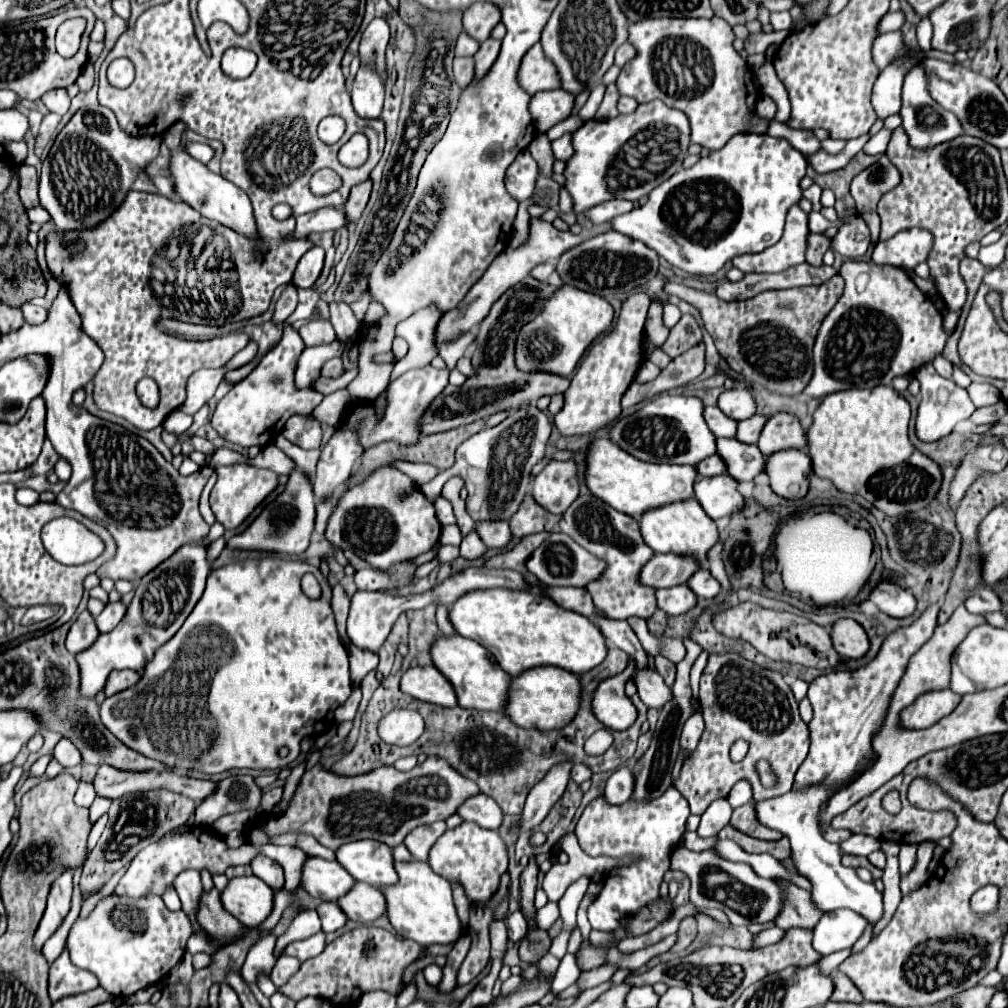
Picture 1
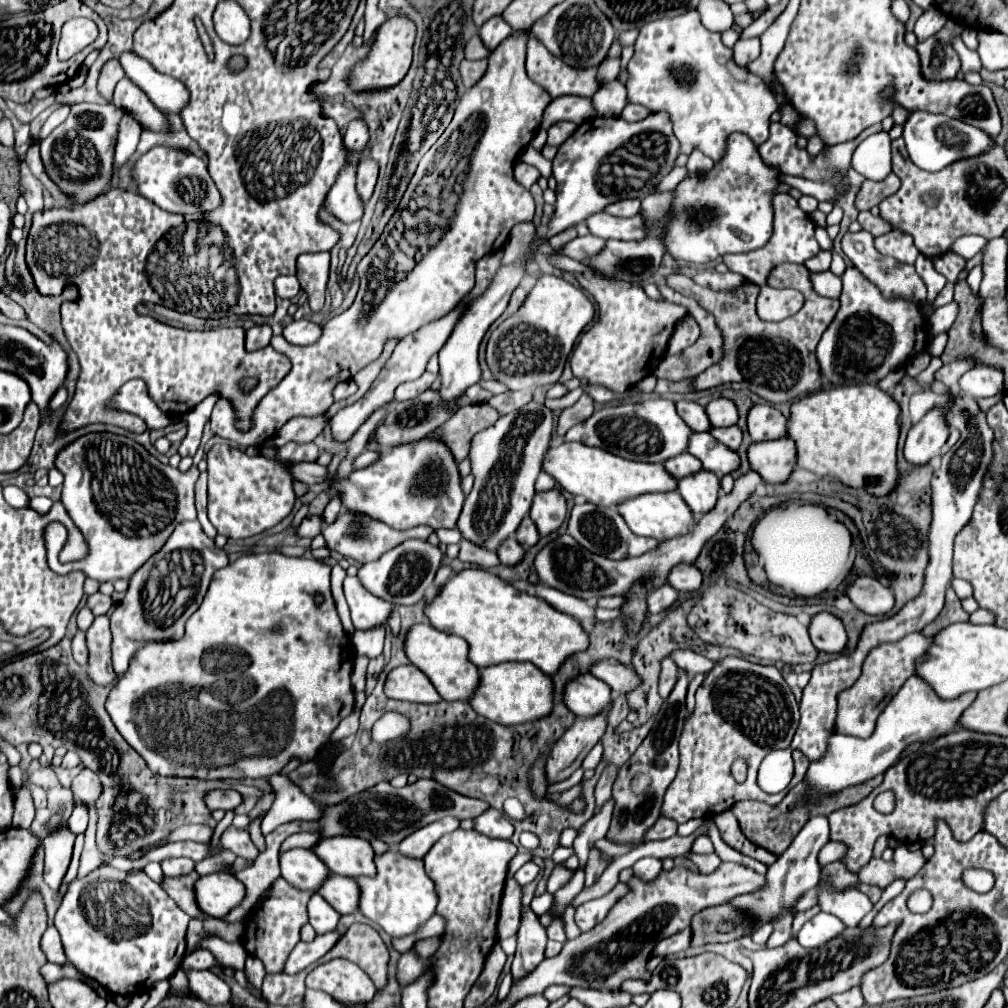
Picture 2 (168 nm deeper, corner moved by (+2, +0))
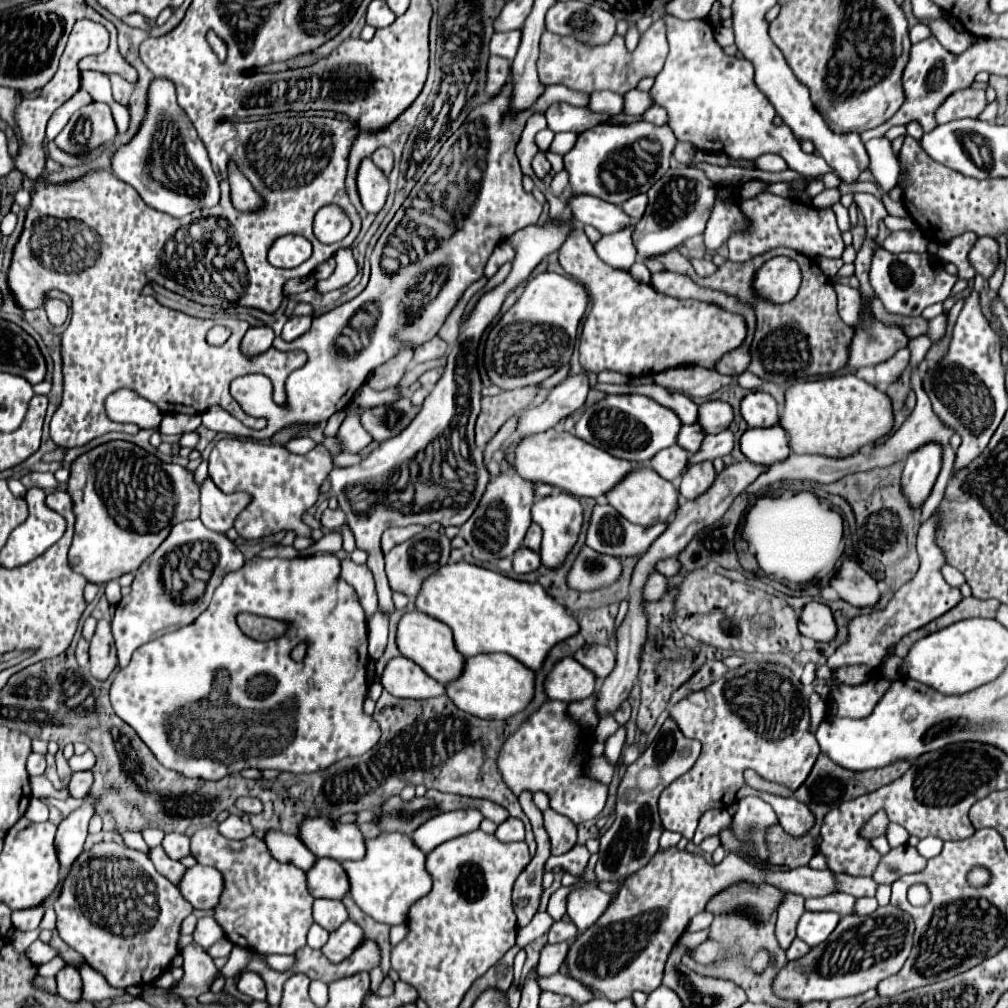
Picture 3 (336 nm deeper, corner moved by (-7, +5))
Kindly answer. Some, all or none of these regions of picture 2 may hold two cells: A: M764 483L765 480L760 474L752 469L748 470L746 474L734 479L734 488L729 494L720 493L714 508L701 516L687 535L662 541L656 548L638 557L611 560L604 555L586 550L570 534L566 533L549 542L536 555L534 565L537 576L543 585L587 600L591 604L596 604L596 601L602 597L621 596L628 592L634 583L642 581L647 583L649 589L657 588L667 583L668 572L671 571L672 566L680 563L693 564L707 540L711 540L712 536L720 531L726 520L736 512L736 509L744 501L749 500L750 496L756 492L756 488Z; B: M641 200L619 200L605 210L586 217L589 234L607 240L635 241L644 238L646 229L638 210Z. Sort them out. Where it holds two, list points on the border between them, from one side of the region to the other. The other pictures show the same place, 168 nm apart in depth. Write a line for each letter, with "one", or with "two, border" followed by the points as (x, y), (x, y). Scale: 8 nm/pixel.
A: one
B: two, border (602, 211), (620, 217), (630, 217), (639, 213)

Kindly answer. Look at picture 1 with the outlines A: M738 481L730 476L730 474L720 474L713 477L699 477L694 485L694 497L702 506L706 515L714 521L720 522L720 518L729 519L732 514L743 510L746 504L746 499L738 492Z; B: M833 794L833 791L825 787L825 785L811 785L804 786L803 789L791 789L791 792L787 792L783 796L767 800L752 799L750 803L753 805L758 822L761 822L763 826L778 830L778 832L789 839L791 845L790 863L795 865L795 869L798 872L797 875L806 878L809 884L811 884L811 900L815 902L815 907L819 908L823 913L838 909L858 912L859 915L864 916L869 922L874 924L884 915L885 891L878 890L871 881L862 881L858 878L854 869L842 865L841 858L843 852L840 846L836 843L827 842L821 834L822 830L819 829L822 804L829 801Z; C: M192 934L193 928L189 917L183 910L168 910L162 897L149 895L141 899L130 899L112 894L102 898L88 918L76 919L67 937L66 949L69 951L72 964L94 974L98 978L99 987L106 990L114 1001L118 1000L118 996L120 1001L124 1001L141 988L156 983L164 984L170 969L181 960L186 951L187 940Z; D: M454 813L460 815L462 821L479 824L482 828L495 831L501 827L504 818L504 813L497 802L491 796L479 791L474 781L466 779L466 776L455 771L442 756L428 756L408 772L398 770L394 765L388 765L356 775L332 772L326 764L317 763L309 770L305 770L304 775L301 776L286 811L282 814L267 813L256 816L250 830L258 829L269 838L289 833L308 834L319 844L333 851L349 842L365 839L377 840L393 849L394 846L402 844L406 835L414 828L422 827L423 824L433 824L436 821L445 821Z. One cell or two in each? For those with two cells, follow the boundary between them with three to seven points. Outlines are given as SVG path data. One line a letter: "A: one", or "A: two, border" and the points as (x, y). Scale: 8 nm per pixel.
A: one
B: one
C: one
D: two, border (478, 790), (456, 809), (457, 812)

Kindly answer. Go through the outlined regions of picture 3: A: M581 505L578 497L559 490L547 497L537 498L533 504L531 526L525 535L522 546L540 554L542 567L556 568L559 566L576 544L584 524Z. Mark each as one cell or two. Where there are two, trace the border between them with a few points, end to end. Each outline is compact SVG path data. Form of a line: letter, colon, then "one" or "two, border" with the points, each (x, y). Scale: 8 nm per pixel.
A: two, border (532, 522), (534, 521), (541, 529), (540, 553)

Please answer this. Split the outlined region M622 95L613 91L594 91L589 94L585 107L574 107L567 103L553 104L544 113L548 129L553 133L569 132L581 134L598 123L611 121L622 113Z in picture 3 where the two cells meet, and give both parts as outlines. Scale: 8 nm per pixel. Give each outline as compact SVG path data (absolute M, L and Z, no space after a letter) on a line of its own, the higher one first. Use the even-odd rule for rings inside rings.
M602 90L590 93L586 106L593 113L607 114L613 118L622 113L622 104L622 95L613 93L613 91Z
M567 103L553 104L544 113L548 129L553 133L569 132L581 134L598 123L611 121L607 114L593 113L588 107L574 107Z

